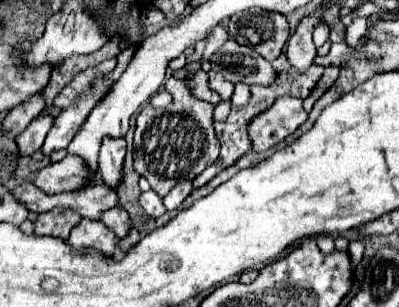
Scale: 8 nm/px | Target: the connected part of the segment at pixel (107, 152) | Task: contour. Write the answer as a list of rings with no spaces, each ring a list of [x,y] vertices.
[[[105,137],[101,145],[101,157],[98,158],[98,170],[107,187],[117,189],[123,181],[123,159],[126,155],[125,139]]]

